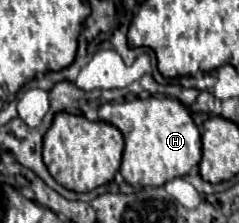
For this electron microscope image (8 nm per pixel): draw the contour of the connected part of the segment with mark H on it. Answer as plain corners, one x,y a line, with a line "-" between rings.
146,98
122,104
104,104
98,110
98,120
116,126
126,142
120,174
132,186
164,186
172,178
186,176
200,162
202,144
200,130
186,106
176,98

